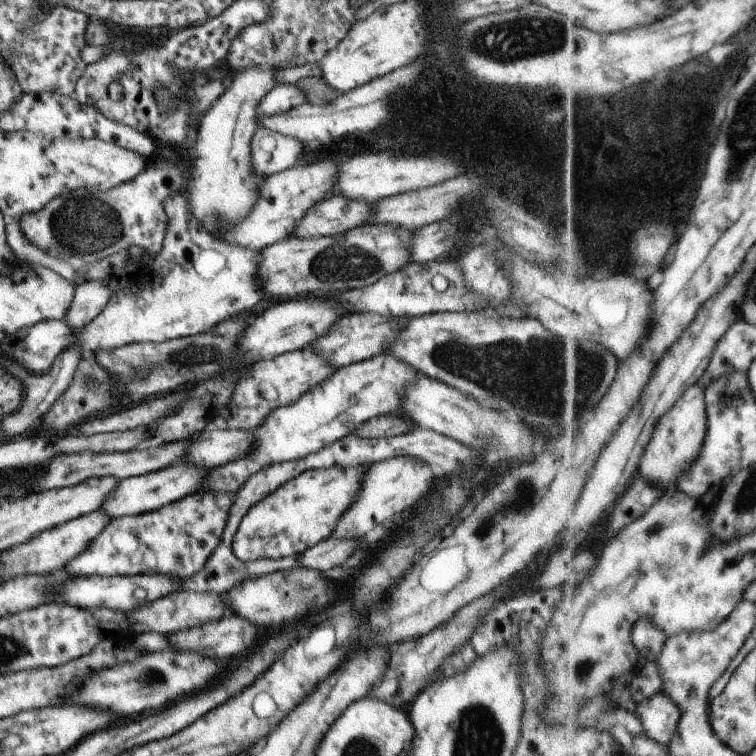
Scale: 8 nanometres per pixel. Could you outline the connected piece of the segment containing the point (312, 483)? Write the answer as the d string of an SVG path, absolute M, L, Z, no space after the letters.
M369 465L308 470L284 482L247 509L232 538L232 553L241 561L301 554L331 536L340 516L354 503Z

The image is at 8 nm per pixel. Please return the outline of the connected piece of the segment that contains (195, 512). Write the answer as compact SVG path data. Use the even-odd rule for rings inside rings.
M195 491L154 511L112 518L89 546L64 567L69 576L131 576L165 573L177 579L200 571L219 544L236 493Z

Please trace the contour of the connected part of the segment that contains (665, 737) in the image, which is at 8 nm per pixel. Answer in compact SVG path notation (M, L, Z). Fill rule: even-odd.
M659 693L639 703L637 715L651 738L658 740L663 746L669 746L681 714L678 705L667 694Z

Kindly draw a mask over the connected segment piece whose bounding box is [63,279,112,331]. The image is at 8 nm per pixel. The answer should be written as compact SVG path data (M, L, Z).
M87 280L74 288L71 304L63 319L74 331L80 331L91 322L107 304L112 290L100 280Z

